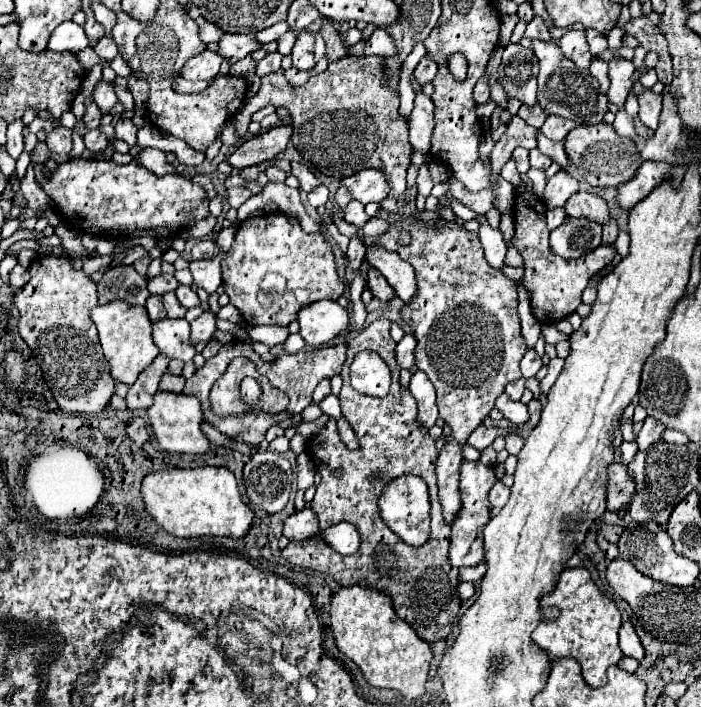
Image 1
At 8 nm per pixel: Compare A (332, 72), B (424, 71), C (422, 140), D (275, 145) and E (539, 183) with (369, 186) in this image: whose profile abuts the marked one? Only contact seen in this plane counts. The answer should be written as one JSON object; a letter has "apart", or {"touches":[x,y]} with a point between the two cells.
{"A":{"touches":[377,170]},"B":"apart","C":"apart","D":"apart","E":"apart"}

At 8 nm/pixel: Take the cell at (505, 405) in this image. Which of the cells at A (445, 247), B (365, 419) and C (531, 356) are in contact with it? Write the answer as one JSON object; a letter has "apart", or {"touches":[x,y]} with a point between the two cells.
{"A":{"touches":[496,399]},"B":"apart","C":"apart"}

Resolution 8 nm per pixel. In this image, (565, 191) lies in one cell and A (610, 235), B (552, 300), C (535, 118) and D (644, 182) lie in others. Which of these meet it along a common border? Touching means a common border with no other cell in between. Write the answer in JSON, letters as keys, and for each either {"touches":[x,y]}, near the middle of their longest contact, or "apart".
{"A":"apart","B":{"touches":[543,204]},"C":"apart","D":"apart"}

